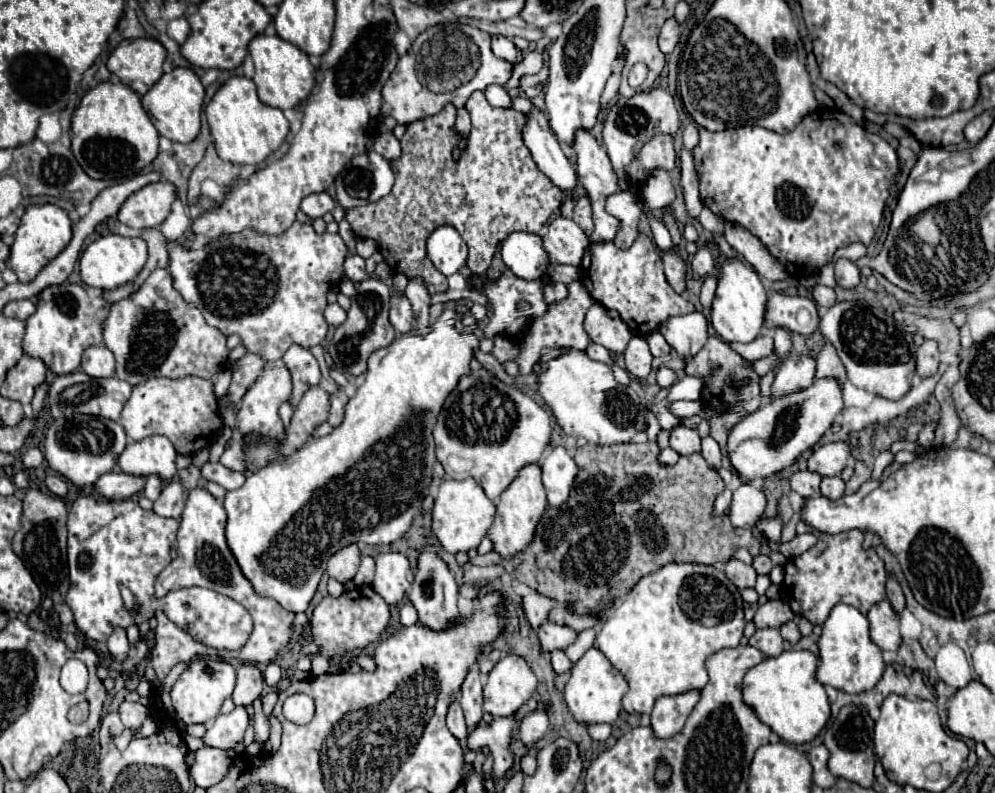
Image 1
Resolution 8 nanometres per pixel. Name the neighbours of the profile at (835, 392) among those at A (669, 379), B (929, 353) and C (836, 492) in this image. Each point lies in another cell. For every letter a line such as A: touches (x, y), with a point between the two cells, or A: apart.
A: apart
B: apart
C: apart

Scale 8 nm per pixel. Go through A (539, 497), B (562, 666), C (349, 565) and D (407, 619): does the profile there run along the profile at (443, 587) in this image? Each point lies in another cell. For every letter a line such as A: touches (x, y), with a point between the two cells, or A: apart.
A: apart
B: apart
C: apart
D: touches (414, 607)

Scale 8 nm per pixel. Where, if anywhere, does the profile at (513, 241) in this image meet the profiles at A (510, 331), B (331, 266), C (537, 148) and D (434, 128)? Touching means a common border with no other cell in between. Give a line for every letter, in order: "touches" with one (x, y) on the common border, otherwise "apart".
A: touches (523, 277)
B: apart
C: apart
D: touches (522, 231)

